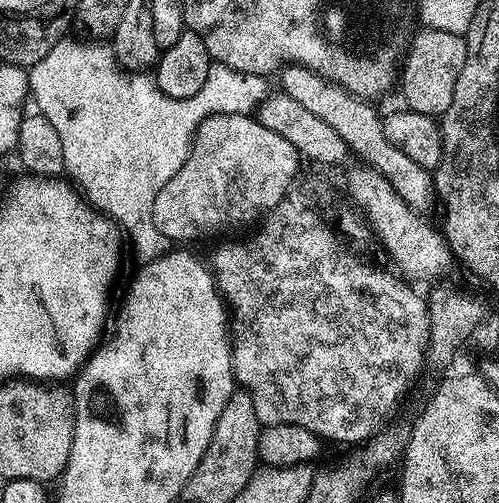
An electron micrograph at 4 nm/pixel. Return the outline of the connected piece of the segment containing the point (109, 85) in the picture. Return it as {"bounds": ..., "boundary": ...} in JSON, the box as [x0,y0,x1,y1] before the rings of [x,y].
{"bounds":[28,38,268,264],"boundary":[[[62,38],[52,44],[52,52],[48,52],[44,60],[29,67],[28,94],[32,102],[38,105],[35,107],[51,122],[52,128],[56,128],[60,136],[60,144],[64,147],[65,173],[69,181],[98,214],[105,216],[120,230],[122,226],[135,256],[139,258],[137,261],[145,264],[164,256],[171,249],[170,239],[160,232],[160,228],[156,228],[152,220],[152,204],[156,204],[160,188],[164,188],[164,184],[168,184],[168,180],[180,172],[184,160],[188,160],[188,152],[199,124],[214,114],[253,115],[268,97],[267,79],[261,74],[249,74],[211,64],[208,76],[196,96],[169,98],[158,91],[158,84],[149,73],[123,72],[115,62],[113,49],[109,45],[98,40],[78,38]]]}

